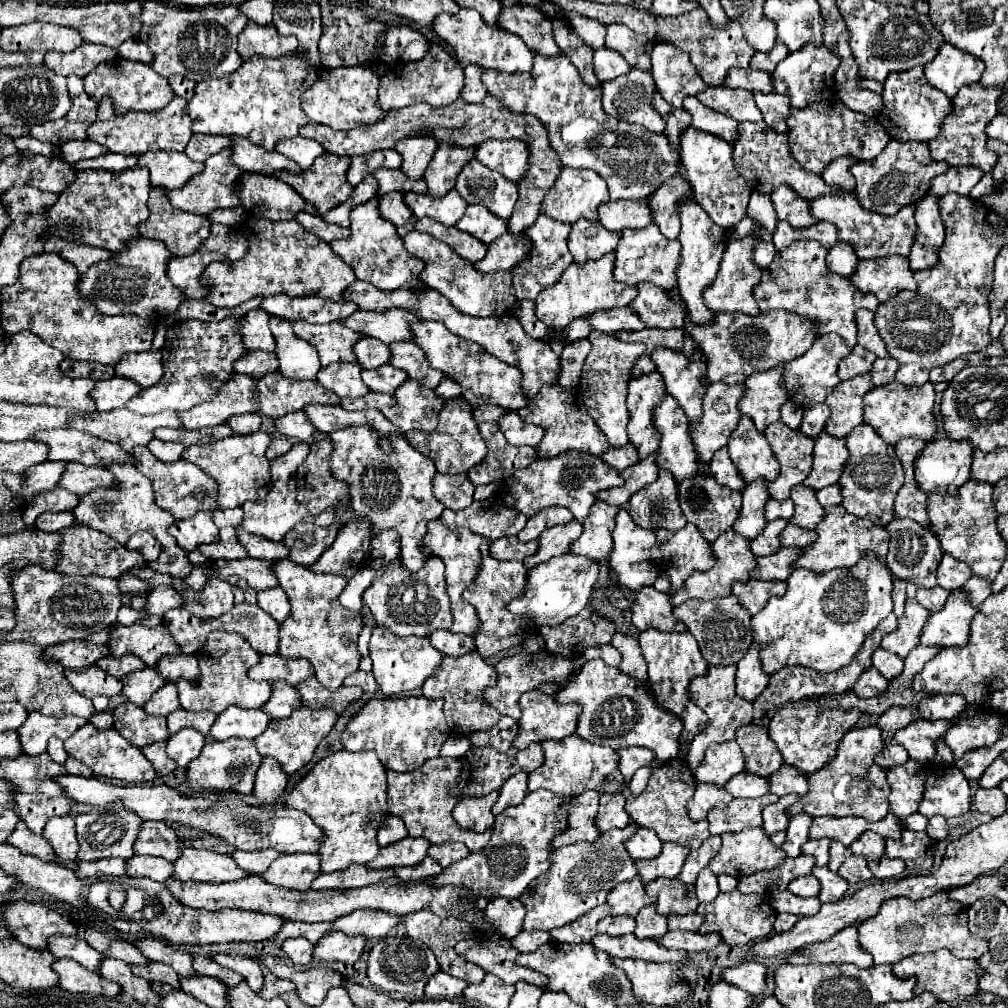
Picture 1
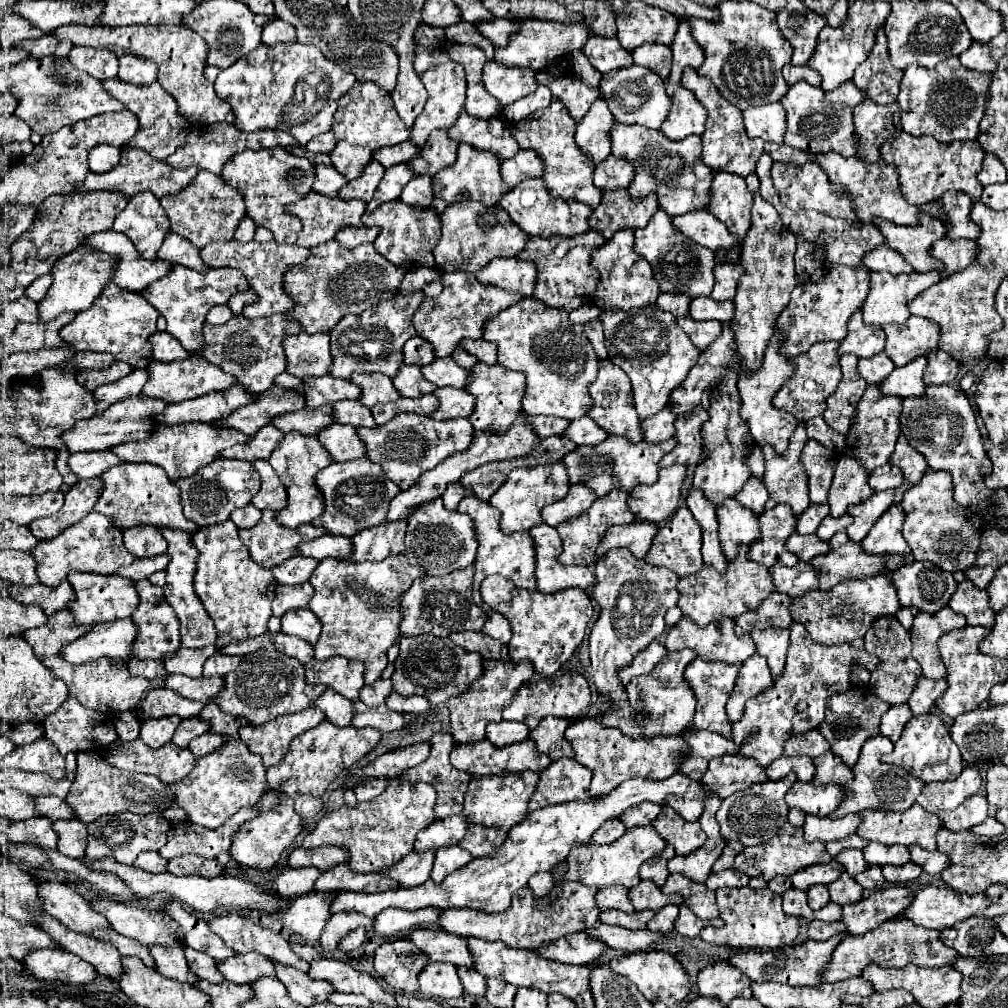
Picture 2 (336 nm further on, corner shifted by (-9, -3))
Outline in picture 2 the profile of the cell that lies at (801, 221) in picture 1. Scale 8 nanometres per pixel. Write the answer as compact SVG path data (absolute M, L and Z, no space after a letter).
M774 163L772 167L772 181L776 187L776 193L780 201L792 209L816 209L820 213L826 213L830 217L840 217L840 219L858 219L856 213L850 207L850 199L838 193L830 183L824 171L816 163L806 163L804 167L794 167L790 163Z

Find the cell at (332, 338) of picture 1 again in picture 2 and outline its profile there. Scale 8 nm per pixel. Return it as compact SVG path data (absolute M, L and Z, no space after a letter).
M424 293L414 295L396 295L390 301L382 301L370 309L366 309L362 315L346 315L336 323L334 331L330 331L332 345L330 355L334 355L330 365L330 375L350 379L352 373L384 373L388 377L394 377L398 367L402 365L402 347L408 339L416 337L416 329L412 327L412 315L414 309L422 303Z

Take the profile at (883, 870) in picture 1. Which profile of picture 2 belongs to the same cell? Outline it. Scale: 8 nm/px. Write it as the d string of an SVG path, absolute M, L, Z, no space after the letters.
M906 863L902 867L894 867L894 865L884 865L882 867L882 873L884 873L884 879L888 883L908 883L908 881L914 881L920 877L922 869L916 865L916 863Z

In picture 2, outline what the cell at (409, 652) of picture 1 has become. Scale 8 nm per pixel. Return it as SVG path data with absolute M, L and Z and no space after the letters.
M422 633L416 637L400 637L398 645L400 655L396 659L396 671L392 675L392 681L394 691L404 697L422 695L430 699L432 705L440 705L446 703L450 697L464 693L482 675L482 657L478 653L464 651L448 637Z

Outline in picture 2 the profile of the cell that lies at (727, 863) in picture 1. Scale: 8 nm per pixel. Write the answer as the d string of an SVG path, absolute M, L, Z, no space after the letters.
M786 823L786 825L782 827L782 831L780 831L774 839L770 839L770 841L766 841L766 843L760 843L760 845L756 845L756 847L744 847L742 853L736 855L736 861L734 861L732 869L742 871L742 873L746 873L748 877L760 877L760 879L764 879L764 881L770 881L770 879L774 879L774 877L778 877L778 875L790 877L790 875L794 875L796 871L800 871L800 869L804 869L804 867L808 867L808 865L830 863L830 861L832 861L832 857L826 853L822 841L808 843L808 841L804 841L802 829L796 829L796 827L792 827L790 823Z

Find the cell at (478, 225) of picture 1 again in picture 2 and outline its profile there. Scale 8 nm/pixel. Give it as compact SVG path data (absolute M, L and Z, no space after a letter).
M526 179L526 181L522 181L518 187L514 187L512 191L508 191L506 195L502 195L502 199L498 201L498 205L530 237L544 237L544 239L546 237L554 237L554 235L572 237L572 235L580 235L580 233L584 233L584 231L590 229L586 219L592 213L592 207L588 207L584 203L578 203L578 201L554 199L546 191L542 179Z

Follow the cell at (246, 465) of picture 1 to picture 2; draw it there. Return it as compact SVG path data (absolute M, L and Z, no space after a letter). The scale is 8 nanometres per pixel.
M256 459L252 467L260 473L260 491L252 497L252 505L258 509L282 511L286 507L286 489L280 483L276 471L270 467L266 459Z

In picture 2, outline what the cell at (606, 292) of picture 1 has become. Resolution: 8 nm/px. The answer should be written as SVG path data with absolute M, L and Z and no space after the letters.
M626 229L626 231L618 231L618 235L614 235L602 247L592 251L590 263L600 273L598 287L594 291L592 303L602 311L614 309L614 307L618 307L620 311L646 307L646 305L652 305L656 301L656 297L660 295L658 283L652 277L650 265L640 255L634 255L632 245L634 245L634 231Z

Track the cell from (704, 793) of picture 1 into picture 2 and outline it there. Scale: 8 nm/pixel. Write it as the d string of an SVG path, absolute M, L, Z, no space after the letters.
M722 755L718 759L712 759L702 777L704 787L716 793L720 799L752 787L754 783L766 781L768 777L764 773L764 767L760 767L754 759L740 755Z

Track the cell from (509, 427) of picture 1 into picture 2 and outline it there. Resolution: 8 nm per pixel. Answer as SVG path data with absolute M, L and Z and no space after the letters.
M590 417L570 421L568 429L562 435L568 437L570 441L574 441L576 445L598 445L600 441L604 441L608 437L608 433L602 431Z

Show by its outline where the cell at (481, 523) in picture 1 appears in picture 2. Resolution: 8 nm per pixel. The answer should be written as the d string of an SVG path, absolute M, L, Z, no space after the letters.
M562 463L538 465L538 467L516 467L514 471L510 471L506 483L490 497L488 503L502 513L500 529L508 535L508 533L530 531L530 527L542 523L542 517L540 517L542 507L564 499L566 493L568 493L568 475Z

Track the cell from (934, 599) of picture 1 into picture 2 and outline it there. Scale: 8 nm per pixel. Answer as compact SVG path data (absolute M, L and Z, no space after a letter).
M964 579L950 599L950 609L964 615L968 625L984 625L990 629L994 625L994 611L988 605L988 595L984 589L976 589L968 579Z

